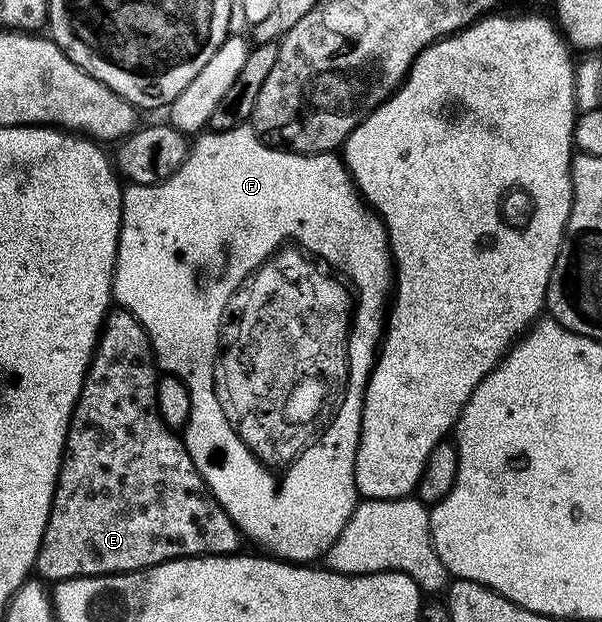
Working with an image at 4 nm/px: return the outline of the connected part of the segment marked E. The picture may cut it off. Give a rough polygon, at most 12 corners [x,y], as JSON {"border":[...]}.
{"border":[[105,318],[37,551],[42,581],[243,537]]}

